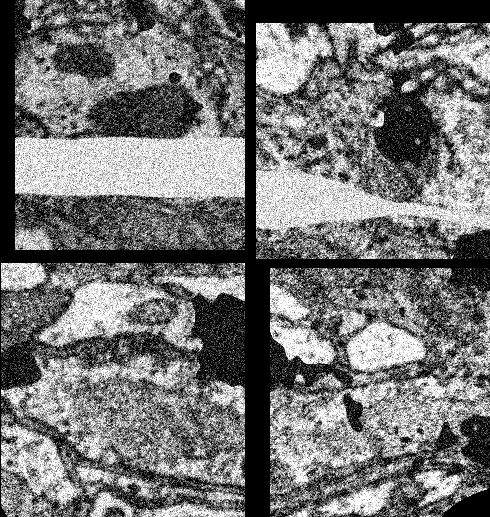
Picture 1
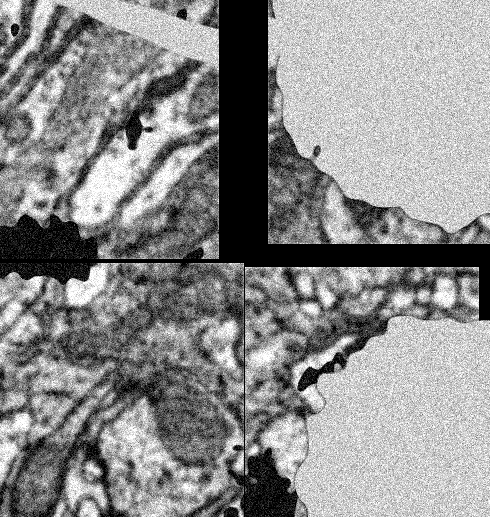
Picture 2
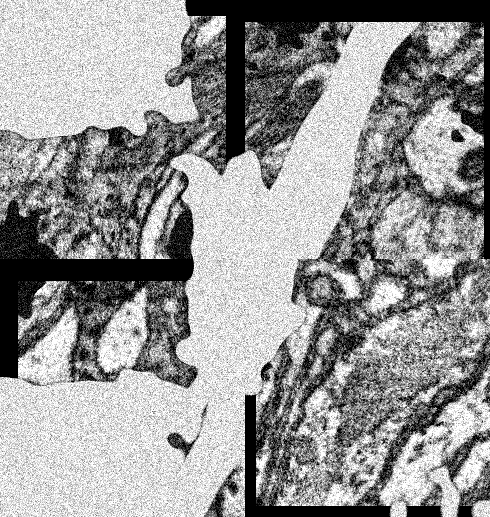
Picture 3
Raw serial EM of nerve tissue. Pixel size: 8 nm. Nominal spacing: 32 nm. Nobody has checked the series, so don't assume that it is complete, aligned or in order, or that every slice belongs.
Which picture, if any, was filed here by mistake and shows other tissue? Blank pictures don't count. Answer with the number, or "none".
none

